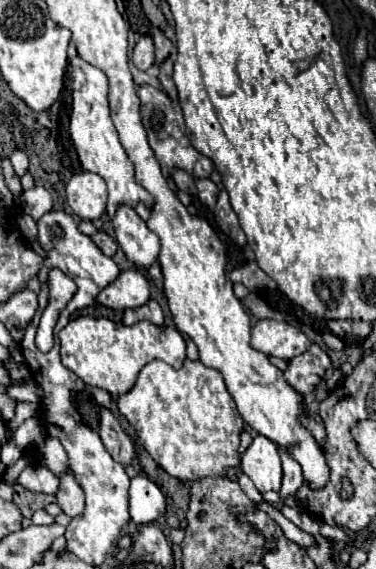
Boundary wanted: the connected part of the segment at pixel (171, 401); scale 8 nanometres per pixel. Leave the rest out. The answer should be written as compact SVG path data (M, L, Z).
M186 359L182 369L172 369L164 361L150 361L138 375L136 385L116 399L120 413L136 429L144 449L150 457L172 477L194 483L202 477L228 477L238 481L240 473L240 435L244 431L244 421L236 409L232 395L226 389L226 383L220 371L206 367L202 361Z

